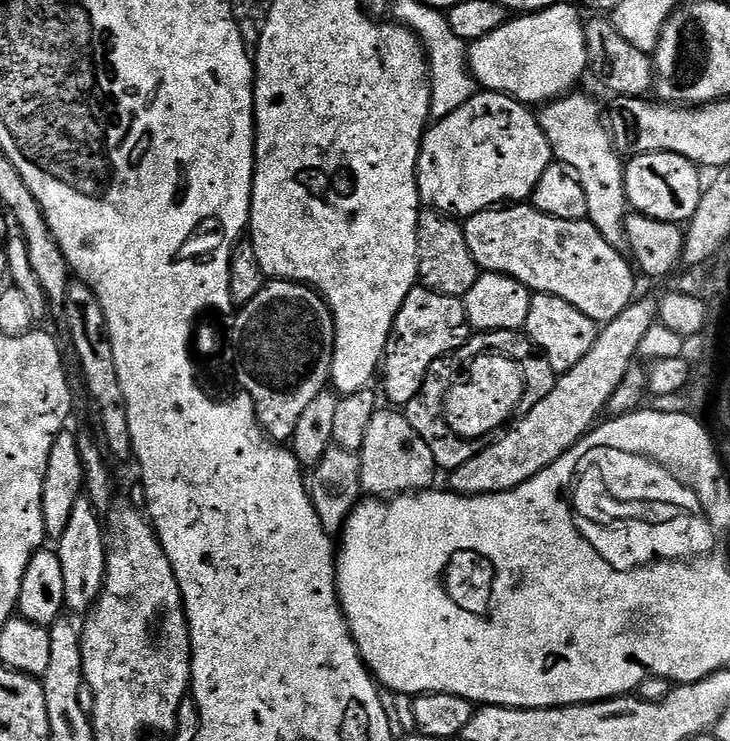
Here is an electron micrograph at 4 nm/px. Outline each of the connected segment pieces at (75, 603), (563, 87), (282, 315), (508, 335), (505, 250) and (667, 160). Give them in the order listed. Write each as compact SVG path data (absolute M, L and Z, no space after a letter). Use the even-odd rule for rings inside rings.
M82 498L78 502L74 502L70 523L62 535L58 537L62 579L66 582L64 603L69 613L72 611L87 614L104 589L104 571L108 565L108 548L106 547L106 528L104 524L100 525L100 516L101 513L92 505L91 500Z
M558 2L540 12L520 14L509 19L498 30L486 34L486 38L471 41L468 50L468 65L481 89L513 96L521 104L543 106L575 89L576 84L588 72L584 25L585 17L580 17L581 9L572 4Z
M268 280L251 302L237 311L236 340L240 347L241 376L254 397L256 417L271 440L291 441L298 430L298 418L302 418L306 406L318 398L332 378L332 359L336 349L336 318L323 296L306 284L293 280Z
M523 331L476 334L469 339L467 344L463 344L459 350L436 359L430 364L418 394L405 404L403 414L407 418L407 422L410 423L410 426L414 426L414 430L418 430L418 434L422 434L422 438L426 440L426 446L430 447L430 452L434 454L437 465L444 466L444 464L448 464L447 467L453 469L460 464L470 462L470 458L476 456L478 451L477 445L473 441L458 437L444 420L444 404L449 387L457 377L457 375L455 376L456 371L461 367L460 372L465 365L485 350L491 350L493 353L508 356L519 364L524 375L525 393L527 399L532 404L542 402L542 398L546 398L546 394L550 394L550 390L556 385L557 373L552 371L550 362L546 362L546 358L537 352L535 344L528 339Z
M520 202L515 206L487 208L485 212L467 217L463 226L466 246L470 246L470 254L474 254L476 263L484 272L506 274L525 284L533 294L550 294L554 298L562 298L562 302L578 306L578 310L582 310L582 314L586 314L586 318L590 318L598 326L618 318L618 314L622 314L622 310L629 308L633 300L637 299L637 273L629 257L621 249L610 246L610 242L606 242L606 238L598 234L589 220L566 222L562 218L542 214L527 203Z
M669 152L633 156L625 163L626 198L631 211L641 212L658 222L687 225L698 210L702 183L701 169L686 158Z

